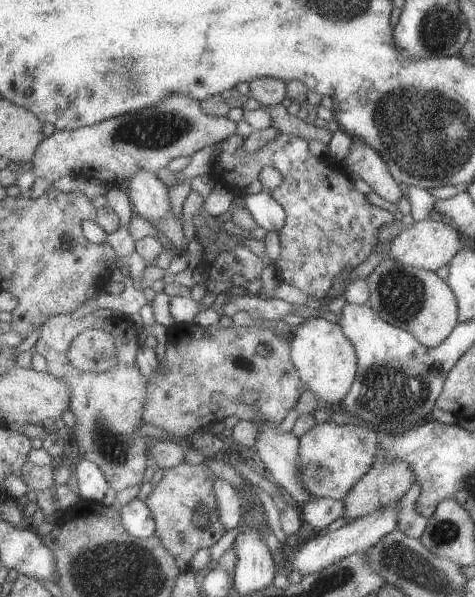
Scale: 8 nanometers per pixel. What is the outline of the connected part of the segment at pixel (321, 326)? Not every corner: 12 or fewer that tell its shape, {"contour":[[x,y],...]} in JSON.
{"contour":[[308,318],[290,362],[318,405],[337,409],[356,374],[340,324]]}

